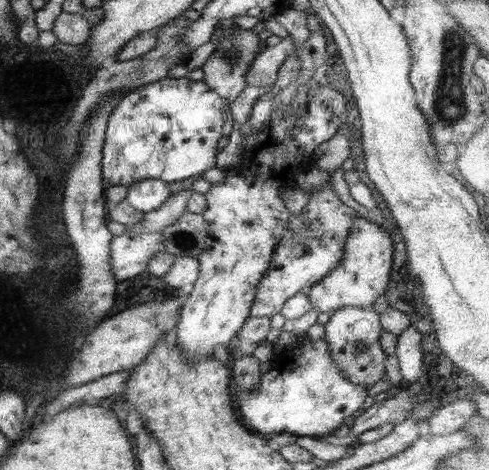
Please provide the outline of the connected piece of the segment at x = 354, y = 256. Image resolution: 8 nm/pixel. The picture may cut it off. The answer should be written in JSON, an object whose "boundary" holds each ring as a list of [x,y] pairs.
{"boundary":[[[357,215],[353,218],[353,228],[346,239],[343,259],[330,274],[326,275],[320,283],[306,291],[310,303],[319,313],[329,315],[344,308],[366,309],[372,307],[386,293],[390,283],[393,267],[393,240],[376,221],[370,221]]]}

